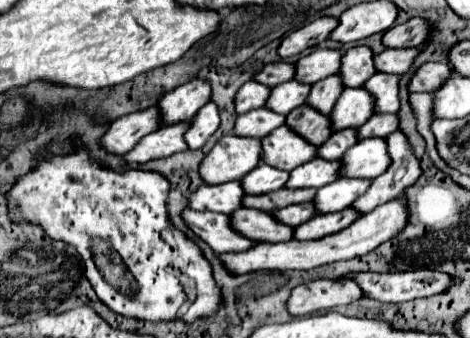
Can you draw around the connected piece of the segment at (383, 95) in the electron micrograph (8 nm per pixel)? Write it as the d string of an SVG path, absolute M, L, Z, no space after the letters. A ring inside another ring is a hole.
M374 73L366 83L364 89L374 97L374 115L382 113L396 113L398 103L398 75L382 75Z

